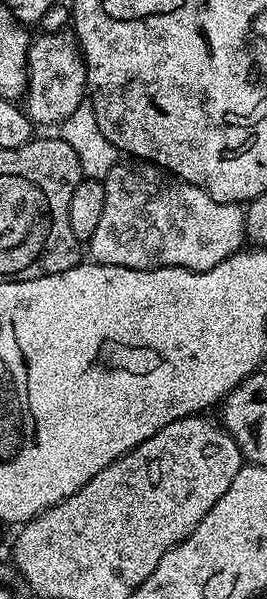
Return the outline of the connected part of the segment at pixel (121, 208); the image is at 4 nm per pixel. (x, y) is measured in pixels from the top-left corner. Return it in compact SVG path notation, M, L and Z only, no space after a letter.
M120 162L104 178L105 210L93 238L89 241L90 259L122 268L187 268L204 272L217 262L225 262L245 244L244 209L238 203L217 202L196 184L186 184L170 172L146 162Z

